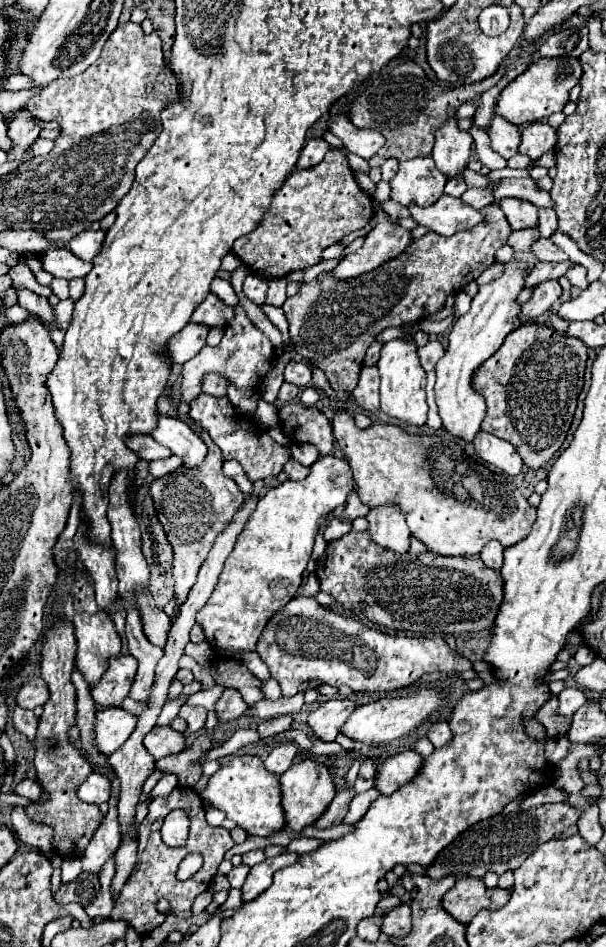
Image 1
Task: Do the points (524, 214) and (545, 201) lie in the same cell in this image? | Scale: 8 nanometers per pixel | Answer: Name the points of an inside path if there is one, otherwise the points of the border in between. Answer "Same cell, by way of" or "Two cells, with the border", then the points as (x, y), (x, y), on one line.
Two cells, with the border (497, 202), (501, 200), (501, 198), (518, 198), (527, 202), (531, 202), (531, 204), (535, 205), (538, 209)

